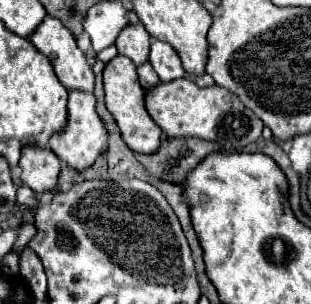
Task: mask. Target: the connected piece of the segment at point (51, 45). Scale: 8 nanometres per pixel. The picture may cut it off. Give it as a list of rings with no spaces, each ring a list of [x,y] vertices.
[[[45,16],[43,24],[35,30],[35,34],[31,34],[29,40],[49,58],[65,88],[93,92],[95,74],[87,64],[85,54],[77,46],[75,36],[57,18]]]

